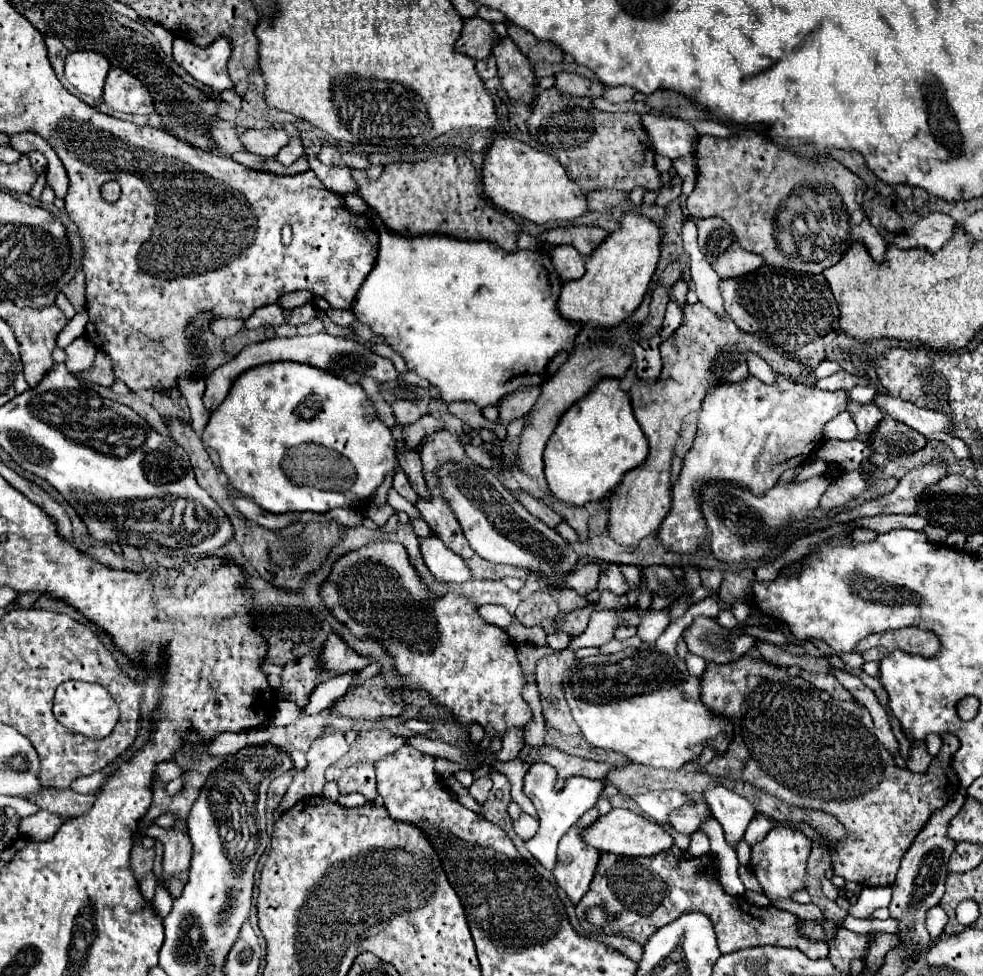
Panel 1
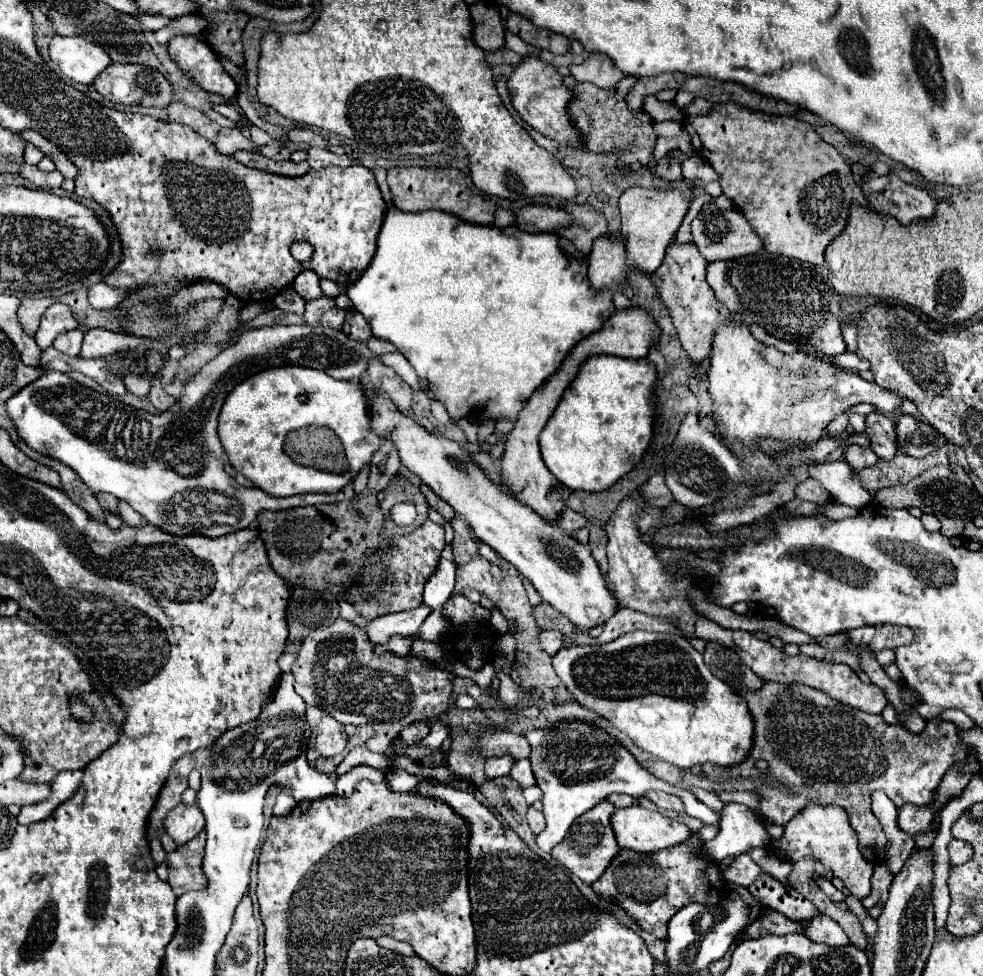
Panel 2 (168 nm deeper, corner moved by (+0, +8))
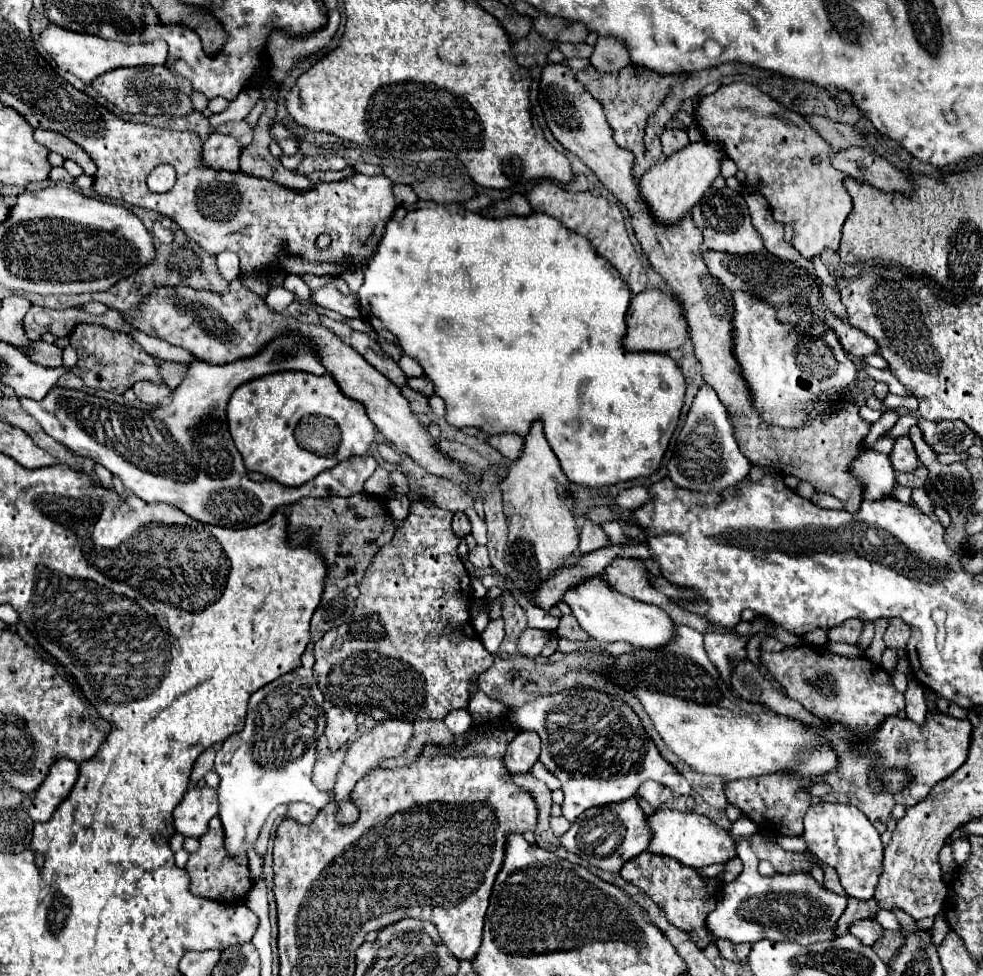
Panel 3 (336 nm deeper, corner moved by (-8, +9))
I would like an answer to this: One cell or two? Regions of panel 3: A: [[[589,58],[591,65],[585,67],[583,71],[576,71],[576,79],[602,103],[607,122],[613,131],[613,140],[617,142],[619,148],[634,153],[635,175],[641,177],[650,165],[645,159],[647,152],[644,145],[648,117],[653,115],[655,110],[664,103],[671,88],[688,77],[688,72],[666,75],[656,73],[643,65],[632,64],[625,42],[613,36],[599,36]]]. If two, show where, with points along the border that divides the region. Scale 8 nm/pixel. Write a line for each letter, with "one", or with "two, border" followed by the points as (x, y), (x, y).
A: two, border (631, 64), (616, 71), (605, 71), (591, 66)

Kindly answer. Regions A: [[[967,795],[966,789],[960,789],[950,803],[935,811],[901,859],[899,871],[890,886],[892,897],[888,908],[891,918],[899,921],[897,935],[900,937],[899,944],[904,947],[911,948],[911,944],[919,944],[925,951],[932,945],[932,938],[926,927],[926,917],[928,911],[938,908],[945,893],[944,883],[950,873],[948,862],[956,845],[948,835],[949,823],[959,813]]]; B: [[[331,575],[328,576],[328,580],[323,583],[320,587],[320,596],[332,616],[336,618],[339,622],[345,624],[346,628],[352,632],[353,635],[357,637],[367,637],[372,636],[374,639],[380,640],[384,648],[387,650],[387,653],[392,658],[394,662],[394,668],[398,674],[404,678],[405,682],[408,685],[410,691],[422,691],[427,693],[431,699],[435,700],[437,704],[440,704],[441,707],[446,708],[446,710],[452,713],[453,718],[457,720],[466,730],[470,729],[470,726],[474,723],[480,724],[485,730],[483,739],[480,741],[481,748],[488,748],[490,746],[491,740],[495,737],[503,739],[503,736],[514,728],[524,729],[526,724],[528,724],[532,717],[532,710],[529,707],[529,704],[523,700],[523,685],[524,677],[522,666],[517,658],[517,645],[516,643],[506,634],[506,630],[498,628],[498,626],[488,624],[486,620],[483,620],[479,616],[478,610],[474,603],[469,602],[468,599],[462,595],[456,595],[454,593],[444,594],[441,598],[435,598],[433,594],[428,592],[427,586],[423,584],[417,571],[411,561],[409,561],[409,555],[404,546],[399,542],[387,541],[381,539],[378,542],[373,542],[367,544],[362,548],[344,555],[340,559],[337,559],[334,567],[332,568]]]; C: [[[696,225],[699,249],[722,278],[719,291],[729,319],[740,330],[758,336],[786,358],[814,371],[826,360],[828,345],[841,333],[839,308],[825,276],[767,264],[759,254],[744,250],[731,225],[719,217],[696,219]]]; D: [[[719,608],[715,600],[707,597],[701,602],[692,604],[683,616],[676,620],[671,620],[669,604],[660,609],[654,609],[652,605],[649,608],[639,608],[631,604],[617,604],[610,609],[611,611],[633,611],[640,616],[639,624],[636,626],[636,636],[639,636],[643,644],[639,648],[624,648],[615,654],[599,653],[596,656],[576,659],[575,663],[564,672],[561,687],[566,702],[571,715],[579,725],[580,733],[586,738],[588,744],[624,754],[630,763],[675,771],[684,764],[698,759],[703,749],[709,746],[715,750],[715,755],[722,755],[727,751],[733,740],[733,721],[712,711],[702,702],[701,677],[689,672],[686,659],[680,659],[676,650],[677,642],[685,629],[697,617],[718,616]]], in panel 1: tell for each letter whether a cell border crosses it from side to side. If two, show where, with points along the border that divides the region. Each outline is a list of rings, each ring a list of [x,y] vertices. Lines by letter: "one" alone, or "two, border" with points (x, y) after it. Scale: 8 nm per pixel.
A: one
B: one
C: two, border (764, 262), (753, 271), (722, 279)
D: two, border (672, 620), (652, 642), (642, 642)

